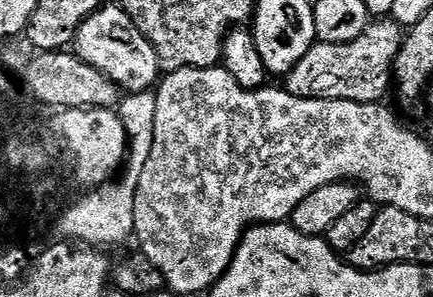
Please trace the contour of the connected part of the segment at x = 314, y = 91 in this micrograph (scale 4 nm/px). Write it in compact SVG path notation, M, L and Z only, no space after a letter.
M375 20L353 39L345 44L329 44L316 41L300 62L285 76L285 88L298 98L328 98L329 100L349 100L350 102L378 103L383 93L388 93L392 85L392 70L395 57L405 37L404 27L394 20Z

